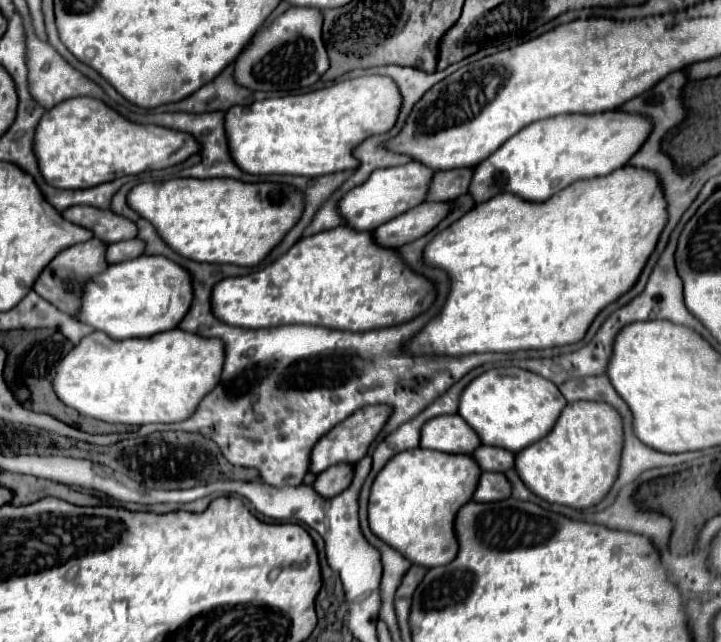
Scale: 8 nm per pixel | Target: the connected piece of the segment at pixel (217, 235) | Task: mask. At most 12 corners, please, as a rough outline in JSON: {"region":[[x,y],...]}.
{"region":[[232,178],[142,182],[128,204],[196,262],[258,266],[302,190]]}

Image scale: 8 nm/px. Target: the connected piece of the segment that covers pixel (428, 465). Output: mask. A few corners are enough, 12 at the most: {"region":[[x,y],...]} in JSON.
{"region":[[416,448],[372,484],[372,532],[412,564],[450,564],[482,470]]}

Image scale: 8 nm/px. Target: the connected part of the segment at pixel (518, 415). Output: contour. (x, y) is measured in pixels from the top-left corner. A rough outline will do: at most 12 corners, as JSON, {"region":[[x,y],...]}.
{"region":[[492,368],[458,414],[482,444],[520,452],[554,428],[566,398],[524,368]]}

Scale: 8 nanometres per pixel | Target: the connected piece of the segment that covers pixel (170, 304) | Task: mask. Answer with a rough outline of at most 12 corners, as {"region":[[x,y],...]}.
{"region":[[166,256],[112,264],[78,320],[112,338],[176,328],[192,276]]}

